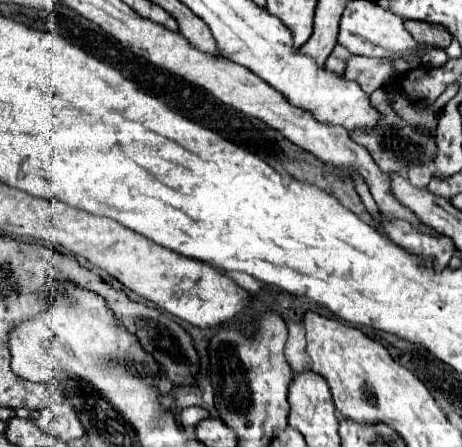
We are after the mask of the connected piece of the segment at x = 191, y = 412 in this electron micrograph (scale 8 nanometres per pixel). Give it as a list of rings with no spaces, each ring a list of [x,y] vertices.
[[[186,407],[182,409],[182,415],[180,415],[180,421],[188,427],[188,425],[198,425],[202,417],[208,417],[210,411],[206,411],[204,407]]]

